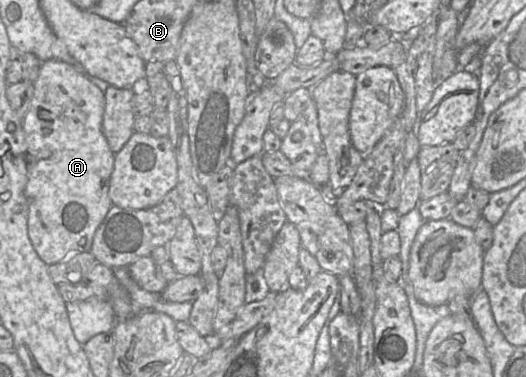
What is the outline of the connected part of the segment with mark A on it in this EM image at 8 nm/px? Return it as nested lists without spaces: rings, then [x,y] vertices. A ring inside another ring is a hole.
[[[47,60],[42,63],[38,78],[33,83],[34,91],[29,109],[22,119],[22,128],[25,135],[27,152],[23,157],[27,157],[29,163],[28,181],[25,187],[25,196],[28,202],[28,236],[30,241],[43,262],[47,265],[55,264],[68,259],[79,252],[90,252],[94,234],[97,228],[105,219],[108,211],[113,206],[109,197],[110,177],[114,168],[115,153],[110,150],[108,142],[102,131],[102,120],[105,107],[104,92],[93,84],[85,75],[76,70],[72,65],[60,60]],[[48,149],[51,155],[47,159],[38,158],[39,150]]]

